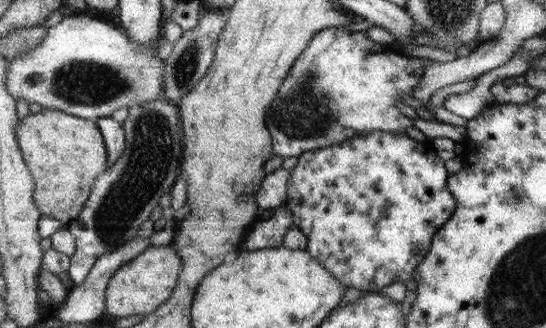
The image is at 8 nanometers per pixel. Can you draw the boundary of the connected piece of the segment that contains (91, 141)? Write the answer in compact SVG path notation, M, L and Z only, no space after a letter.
M42 109L40 113L30 113L18 121L16 138L24 162L32 175L32 179L34 179L36 207L42 216L52 216L52 219L57 219L62 221L64 225L68 225L68 222L73 220L85 207L93 184L100 177L102 171L108 167L108 152L95 121L68 115L64 111Z

